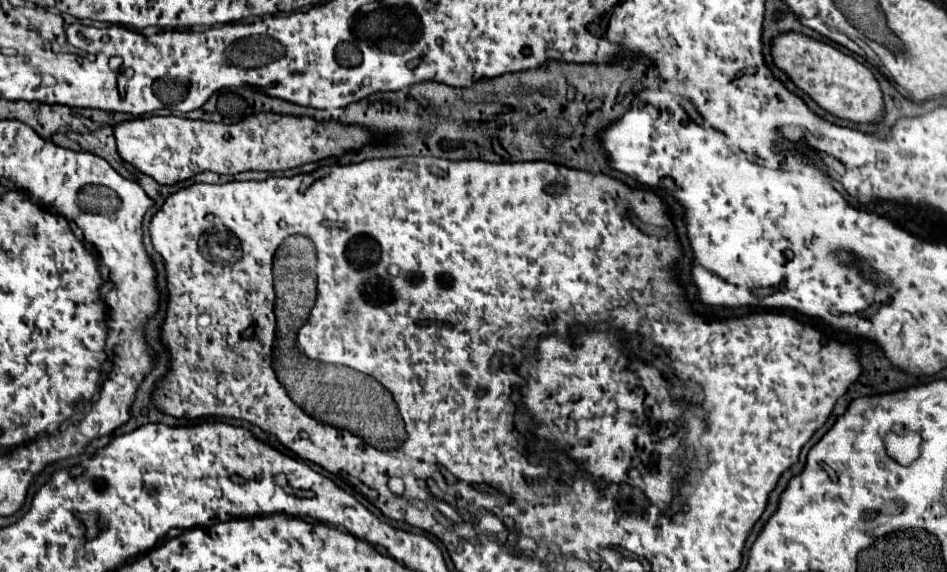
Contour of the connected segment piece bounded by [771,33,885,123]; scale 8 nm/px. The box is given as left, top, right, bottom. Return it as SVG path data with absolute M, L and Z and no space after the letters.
M779 33L771 41L771 57L773 65L827 113L853 123L873 123L883 119L885 103L879 83L875 75L851 55L803 33Z

